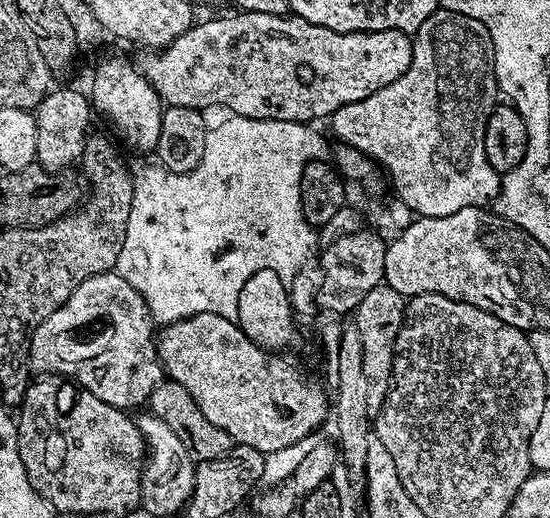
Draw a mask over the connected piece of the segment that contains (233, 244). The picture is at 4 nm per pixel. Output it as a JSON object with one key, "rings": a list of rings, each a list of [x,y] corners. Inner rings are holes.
{"rings":[[[228,119],[208,129],[205,156],[195,170],[187,174],[148,170],[140,178],[120,266],[123,278],[141,292],[156,323],[177,322],[198,313],[216,313],[238,323],[237,300],[245,280],[262,270],[275,270],[284,280],[290,279],[311,245],[316,245],[317,234],[305,220],[299,191],[305,164],[326,155],[327,146],[316,127],[289,120]]]}

